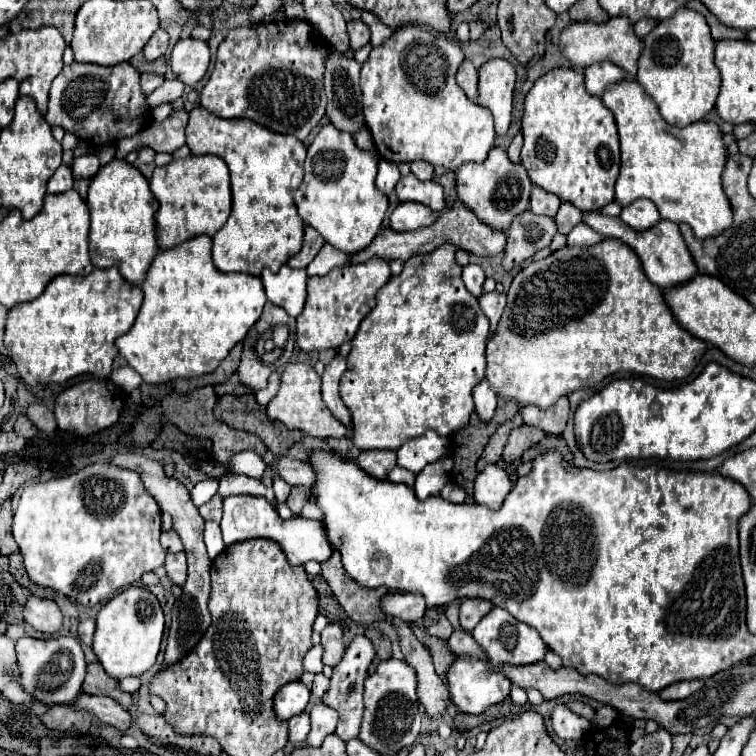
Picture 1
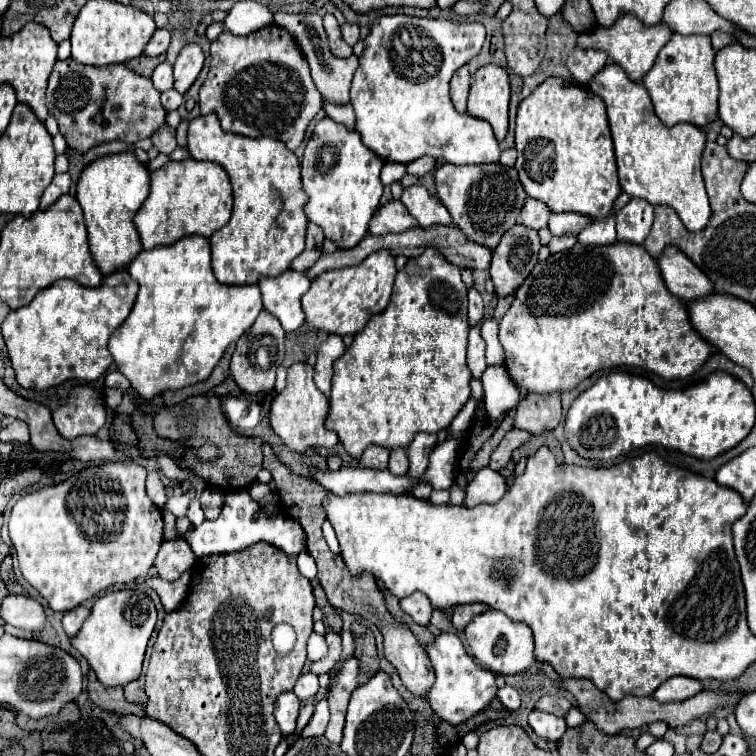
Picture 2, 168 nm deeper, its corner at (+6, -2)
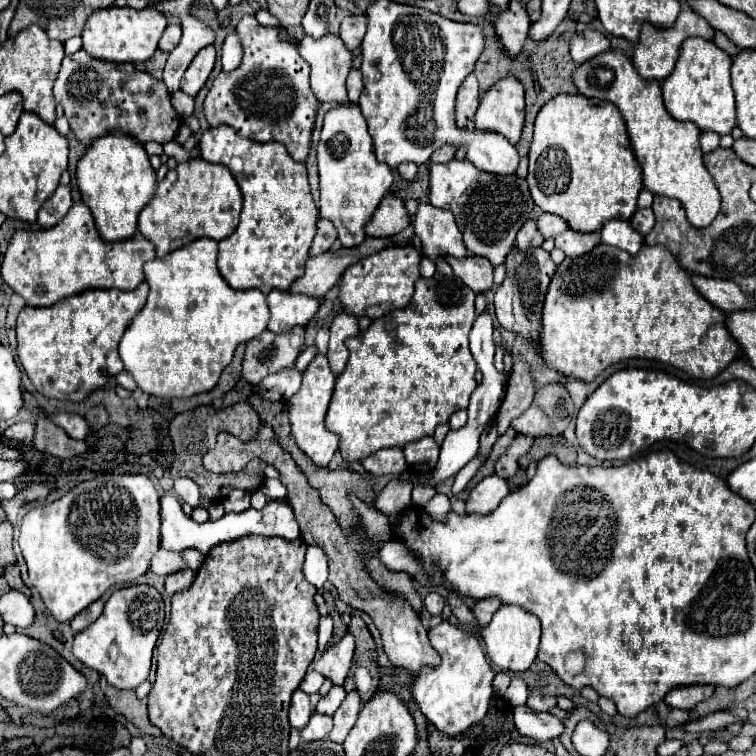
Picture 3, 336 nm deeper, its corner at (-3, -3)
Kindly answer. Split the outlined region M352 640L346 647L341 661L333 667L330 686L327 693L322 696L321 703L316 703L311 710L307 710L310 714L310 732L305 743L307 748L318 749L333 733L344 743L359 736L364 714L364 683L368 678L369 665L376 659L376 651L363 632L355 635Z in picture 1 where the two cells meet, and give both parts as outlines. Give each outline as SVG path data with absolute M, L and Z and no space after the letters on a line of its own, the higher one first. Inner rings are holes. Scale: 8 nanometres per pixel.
M363 632L355 635L352 640L351 644L346 647L341 661L333 667L330 686L321 699L321 703L333 707L333 710L338 712L339 723L337 723L334 734L344 743L359 736L364 714L364 683L365 679L368 678L369 665L376 659L376 651L373 650L372 642Z
M316 703L311 710L307 711L310 714L310 732L308 732L305 746L318 749L324 740L335 732L339 723L339 714L333 710L333 707L323 703Z

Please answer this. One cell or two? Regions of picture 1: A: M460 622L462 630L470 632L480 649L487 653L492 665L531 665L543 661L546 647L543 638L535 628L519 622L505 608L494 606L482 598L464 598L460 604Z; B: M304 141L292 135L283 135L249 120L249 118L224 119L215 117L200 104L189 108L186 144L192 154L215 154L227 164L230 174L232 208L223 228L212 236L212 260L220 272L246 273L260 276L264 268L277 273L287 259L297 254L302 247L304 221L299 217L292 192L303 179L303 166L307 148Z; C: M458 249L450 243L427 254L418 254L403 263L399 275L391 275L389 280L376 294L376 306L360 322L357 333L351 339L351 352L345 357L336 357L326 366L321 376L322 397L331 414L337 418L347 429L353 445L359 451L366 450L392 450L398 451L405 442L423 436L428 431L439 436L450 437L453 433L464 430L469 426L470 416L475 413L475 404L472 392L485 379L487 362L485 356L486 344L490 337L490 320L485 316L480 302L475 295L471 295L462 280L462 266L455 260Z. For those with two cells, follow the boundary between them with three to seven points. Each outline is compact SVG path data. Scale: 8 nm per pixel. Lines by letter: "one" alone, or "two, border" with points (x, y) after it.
A: two, border (494, 606), (474, 626), (470, 633)
B: one
C: two, border (346, 358), (346, 370), (341, 375), (339, 390), (340, 397), (351, 416), (350, 435)

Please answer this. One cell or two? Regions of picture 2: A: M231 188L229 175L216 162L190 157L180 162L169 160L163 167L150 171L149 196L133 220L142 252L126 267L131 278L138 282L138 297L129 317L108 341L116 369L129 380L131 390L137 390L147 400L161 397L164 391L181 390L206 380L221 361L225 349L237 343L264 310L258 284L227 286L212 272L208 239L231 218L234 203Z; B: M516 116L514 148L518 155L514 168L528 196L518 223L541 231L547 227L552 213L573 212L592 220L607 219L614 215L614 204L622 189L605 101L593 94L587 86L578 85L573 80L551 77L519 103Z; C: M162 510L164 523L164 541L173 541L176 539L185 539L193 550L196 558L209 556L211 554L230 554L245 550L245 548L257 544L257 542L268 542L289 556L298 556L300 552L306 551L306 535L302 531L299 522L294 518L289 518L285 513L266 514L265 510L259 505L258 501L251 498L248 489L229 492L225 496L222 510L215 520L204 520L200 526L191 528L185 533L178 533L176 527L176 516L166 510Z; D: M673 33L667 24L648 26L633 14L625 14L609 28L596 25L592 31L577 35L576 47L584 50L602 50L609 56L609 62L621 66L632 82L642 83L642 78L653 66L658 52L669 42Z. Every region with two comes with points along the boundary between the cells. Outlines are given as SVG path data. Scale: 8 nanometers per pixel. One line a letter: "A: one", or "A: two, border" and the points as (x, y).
A: two, border (208, 238), (194, 233), (167, 245), (142, 250)
B: two, border (528, 198), (533, 197), (542, 201), (551, 213)
C: one
D: one

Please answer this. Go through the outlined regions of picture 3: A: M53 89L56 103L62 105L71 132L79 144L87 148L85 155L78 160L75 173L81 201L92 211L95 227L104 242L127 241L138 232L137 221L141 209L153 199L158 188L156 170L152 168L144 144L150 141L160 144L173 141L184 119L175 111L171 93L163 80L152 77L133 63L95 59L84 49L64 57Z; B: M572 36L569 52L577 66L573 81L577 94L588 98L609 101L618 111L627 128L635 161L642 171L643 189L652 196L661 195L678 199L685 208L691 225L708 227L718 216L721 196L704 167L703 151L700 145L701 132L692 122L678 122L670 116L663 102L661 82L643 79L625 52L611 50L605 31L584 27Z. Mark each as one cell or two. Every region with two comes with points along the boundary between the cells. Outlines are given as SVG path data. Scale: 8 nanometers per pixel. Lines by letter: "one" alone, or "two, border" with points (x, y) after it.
A: two, border (143, 144), (128, 135), (112, 132), (100, 136), (91, 145), (86, 147)
B: two, border (610, 50), (601, 52), (577, 66)

